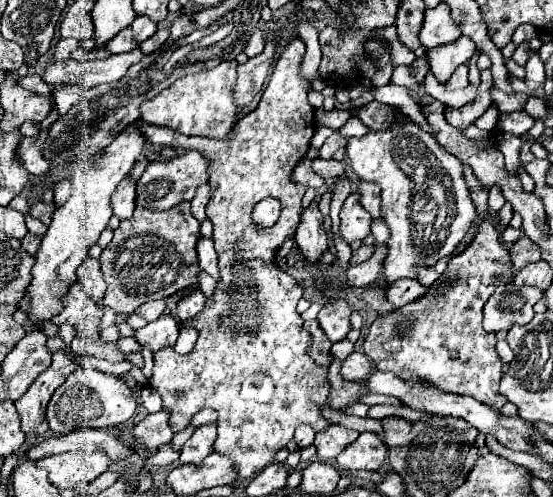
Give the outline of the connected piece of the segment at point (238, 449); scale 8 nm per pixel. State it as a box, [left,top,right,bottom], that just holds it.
[135,36,329,480]

